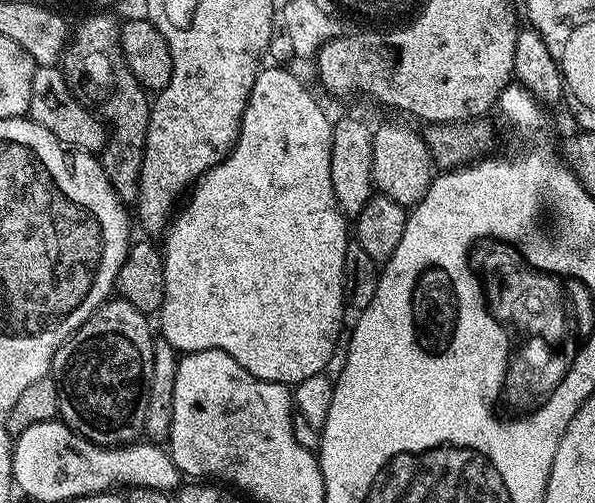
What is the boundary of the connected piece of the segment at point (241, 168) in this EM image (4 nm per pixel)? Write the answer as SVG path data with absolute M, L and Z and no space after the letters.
M271 65L272 67L259 70L254 88L250 94L248 105L244 109L244 117L242 118L242 127L238 130L238 139L234 142L234 147L225 159L219 161L211 171L206 172L197 183L194 184L189 192L188 198L181 204L180 210L175 214L168 230L165 232L166 247L164 246L164 301L162 302L162 310L160 318L162 318L161 338L168 340L179 353L189 353L191 351L223 351L228 353L228 357L232 357L244 369L248 369L248 373L252 373L252 377L263 379L264 381L272 381L273 383L285 383L293 385L304 381L304 377L316 377L323 374L328 359L333 354L334 346L337 339L344 333L342 327L342 310L347 310L348 304L346 294L344 293L344 253L348 242L348 219L343 215L341 209L338 208L336 201L336 193L332 193L332 119L326 116L326 111L320 104L314 100L314 95L293 75L290 71L285 71L286 67L282 65Z

